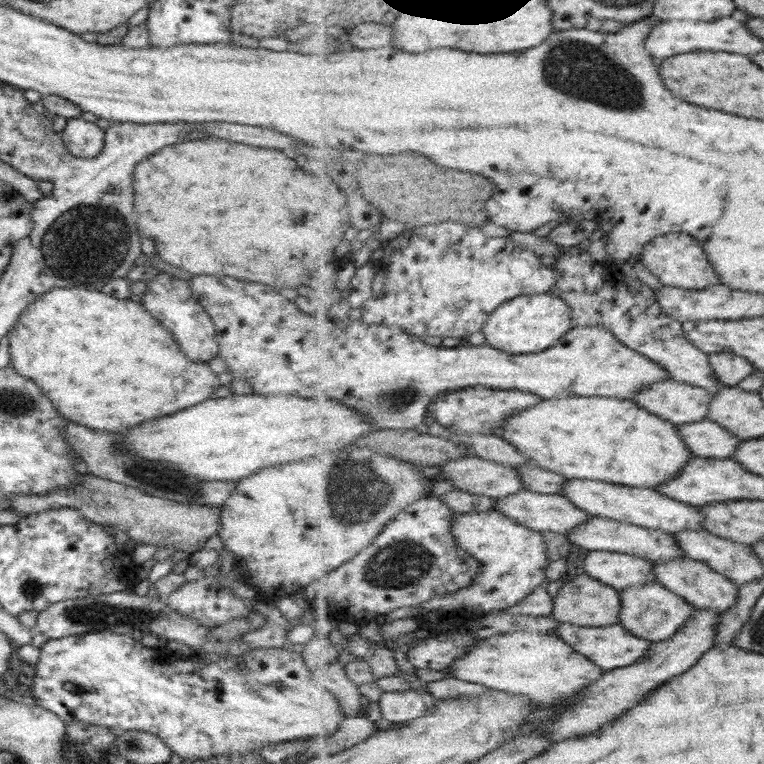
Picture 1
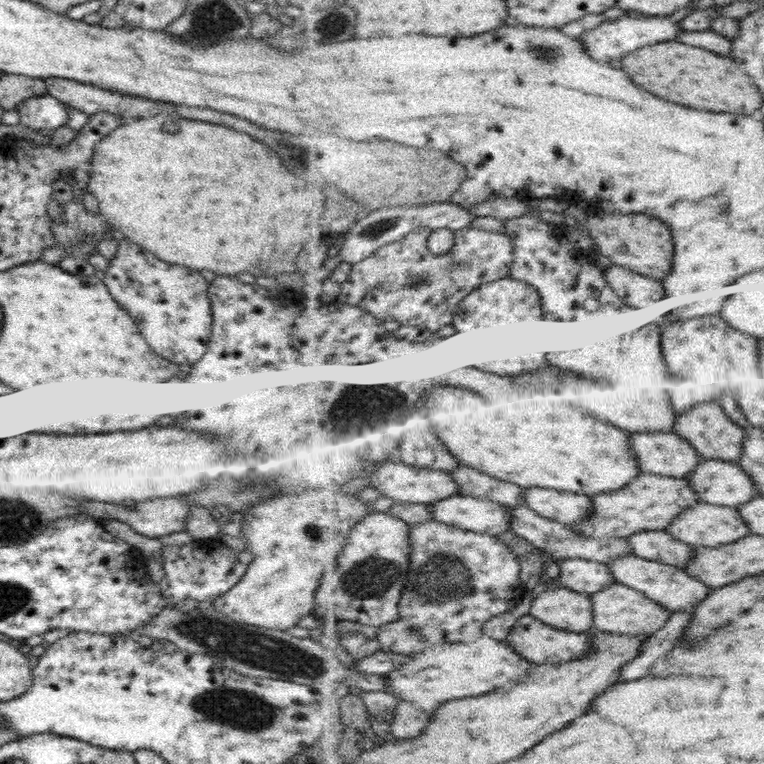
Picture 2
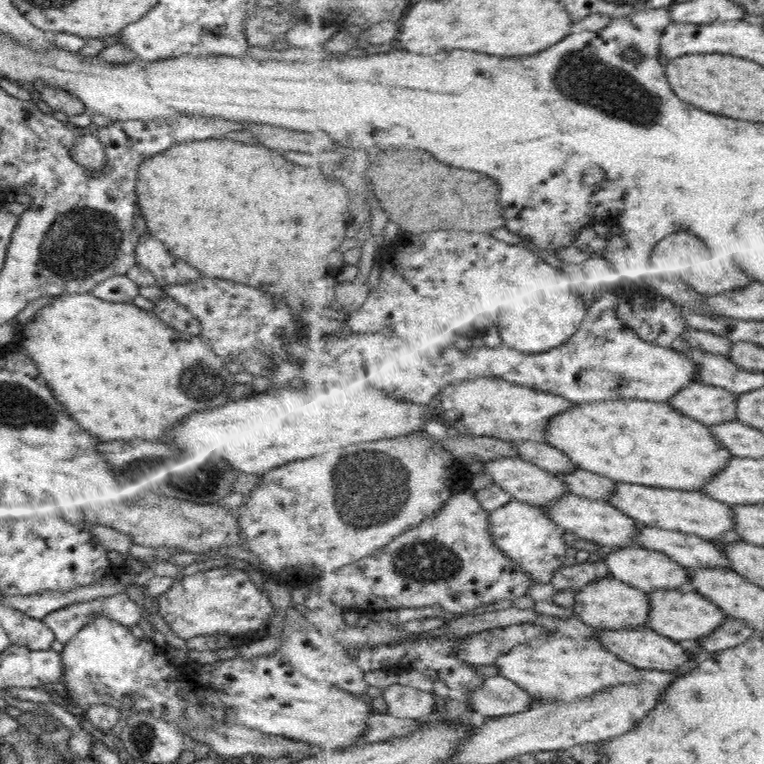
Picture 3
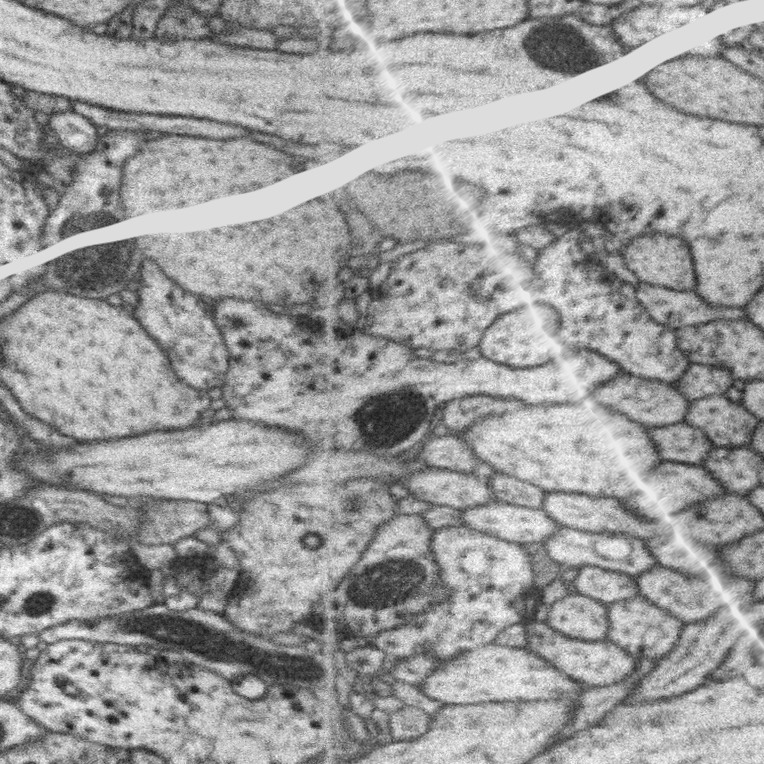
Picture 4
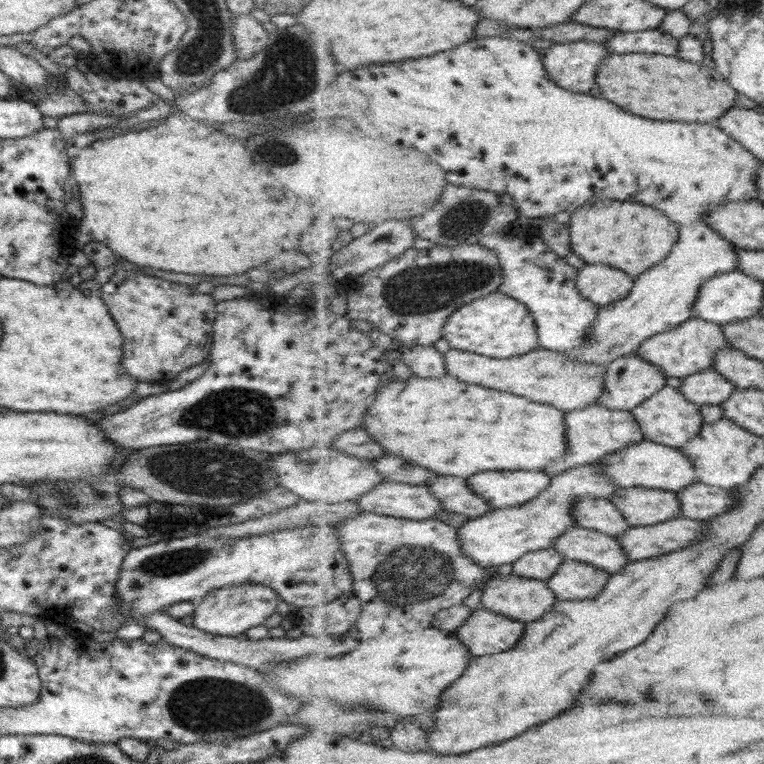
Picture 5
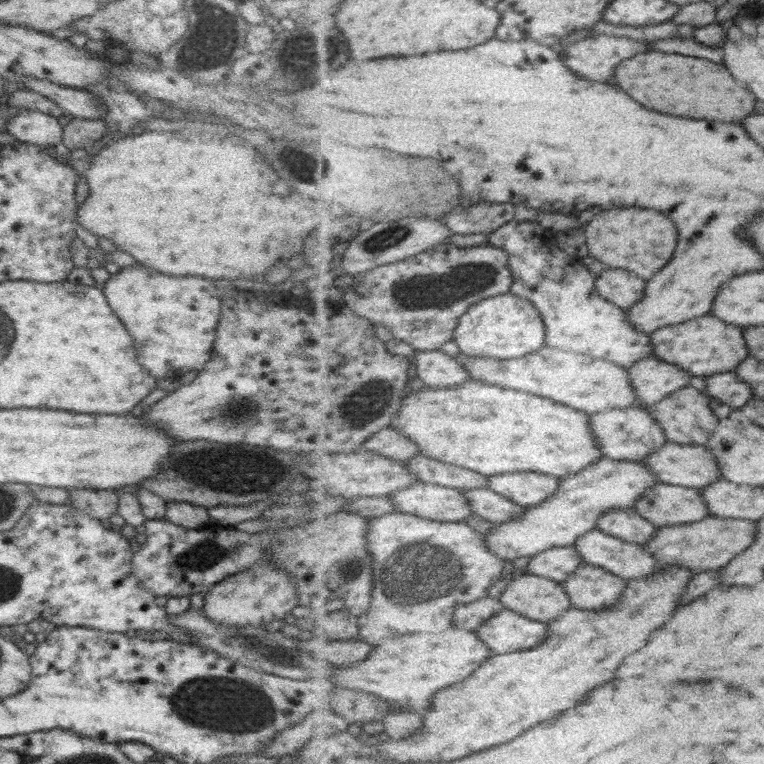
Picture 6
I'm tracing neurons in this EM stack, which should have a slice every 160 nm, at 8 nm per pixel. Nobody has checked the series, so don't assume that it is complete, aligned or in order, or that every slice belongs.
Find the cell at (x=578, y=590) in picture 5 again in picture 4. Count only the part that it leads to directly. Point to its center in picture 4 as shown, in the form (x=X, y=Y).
(x=648, y=632)

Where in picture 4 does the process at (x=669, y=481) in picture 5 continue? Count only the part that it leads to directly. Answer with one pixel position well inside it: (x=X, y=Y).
(x=740, y=469)

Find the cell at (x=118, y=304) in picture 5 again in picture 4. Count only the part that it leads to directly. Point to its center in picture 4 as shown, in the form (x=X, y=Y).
(x=183, y=324)

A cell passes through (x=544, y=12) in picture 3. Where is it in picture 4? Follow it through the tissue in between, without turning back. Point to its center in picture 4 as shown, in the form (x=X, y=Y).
(x=411, y=0)

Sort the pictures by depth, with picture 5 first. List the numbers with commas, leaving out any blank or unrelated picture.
5, 6, 2, 4, 1, 3

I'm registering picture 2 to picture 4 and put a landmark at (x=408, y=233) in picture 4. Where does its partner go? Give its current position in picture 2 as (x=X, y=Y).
(x=390, y=203)

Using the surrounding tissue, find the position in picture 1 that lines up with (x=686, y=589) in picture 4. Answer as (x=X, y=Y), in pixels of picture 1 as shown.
(x=677, y=570)

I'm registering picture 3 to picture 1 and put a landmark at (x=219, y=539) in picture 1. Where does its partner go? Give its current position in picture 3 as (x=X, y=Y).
(x=225, y=537)

